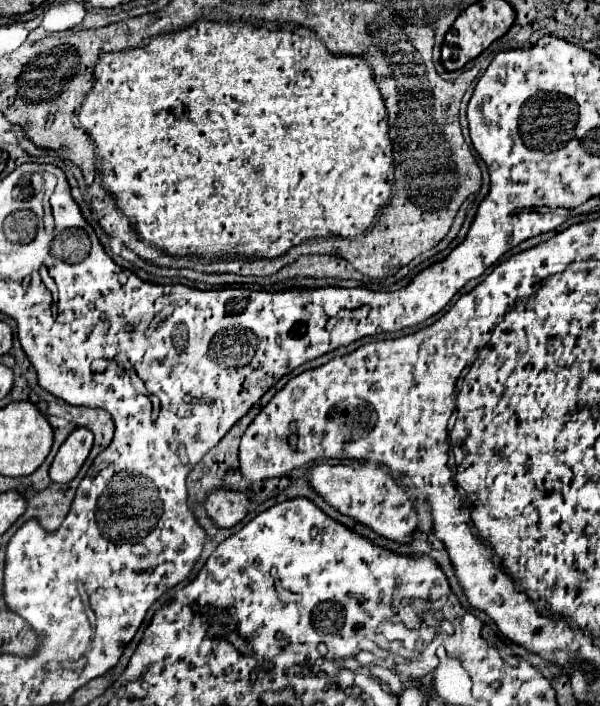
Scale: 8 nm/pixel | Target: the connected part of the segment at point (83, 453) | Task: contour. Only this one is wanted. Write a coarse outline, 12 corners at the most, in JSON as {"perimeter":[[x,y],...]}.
{"perimeter":[[76,428],[50,466],[52,482],[68,484],[94,444],[88,428]]}

